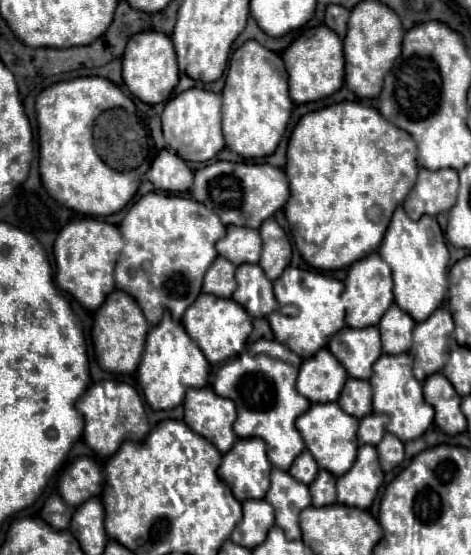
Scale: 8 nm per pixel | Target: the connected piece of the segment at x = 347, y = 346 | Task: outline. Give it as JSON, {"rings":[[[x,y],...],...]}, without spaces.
{"rings":[[[376,326],[368,328],[342,328],[328,342],[328,350],[346,366],[352,378],[370,378],[372,364],[382,354],[380,334]]]}

